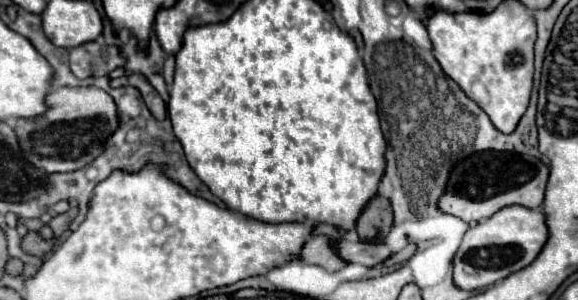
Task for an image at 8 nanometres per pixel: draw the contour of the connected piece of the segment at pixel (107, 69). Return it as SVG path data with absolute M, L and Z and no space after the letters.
M89 42L77 48L71 48L69 54L71 72L77 78L89 78L89 76L107 76L115 68L125 64L125 58L121 56L121 50L117 46L111 46L111 54L107 46L101 46L97 42Z

